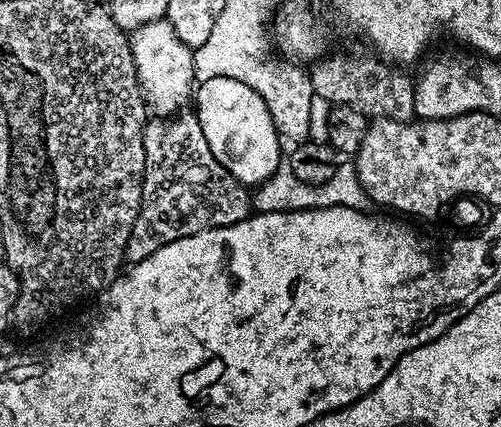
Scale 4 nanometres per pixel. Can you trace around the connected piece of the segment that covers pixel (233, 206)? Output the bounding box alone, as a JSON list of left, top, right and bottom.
[124,113,253,263]

